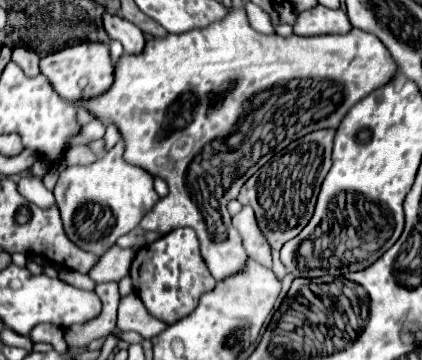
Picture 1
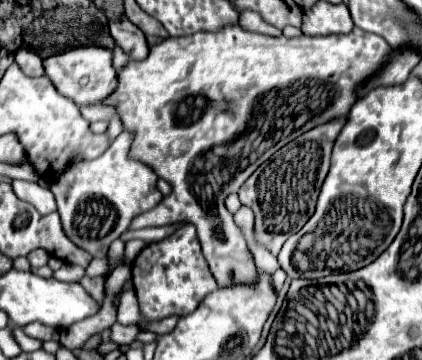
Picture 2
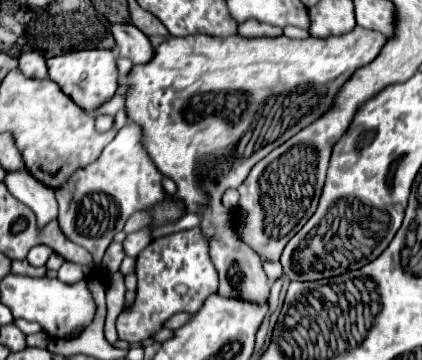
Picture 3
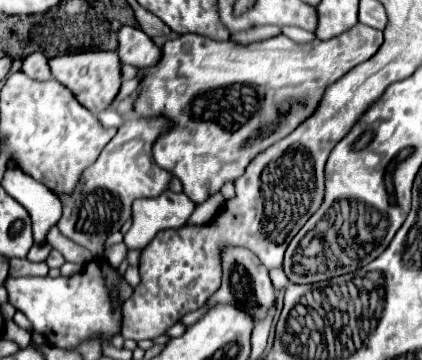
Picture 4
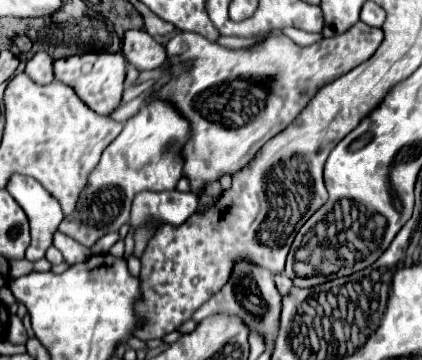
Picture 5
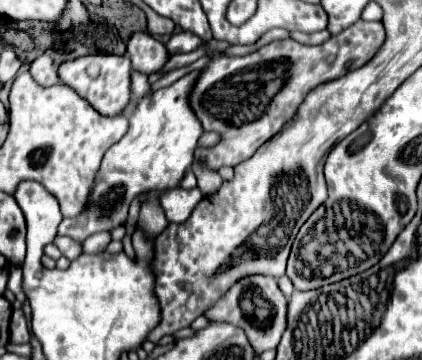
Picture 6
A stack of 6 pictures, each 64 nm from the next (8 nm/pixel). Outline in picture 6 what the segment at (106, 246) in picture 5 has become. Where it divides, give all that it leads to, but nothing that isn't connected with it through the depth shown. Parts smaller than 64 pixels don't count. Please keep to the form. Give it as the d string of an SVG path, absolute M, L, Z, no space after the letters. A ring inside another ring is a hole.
M109 232L96 233L88 237L82 243L82 250L85 253L98 253L105 251L107 245L111 241L111 235Z

